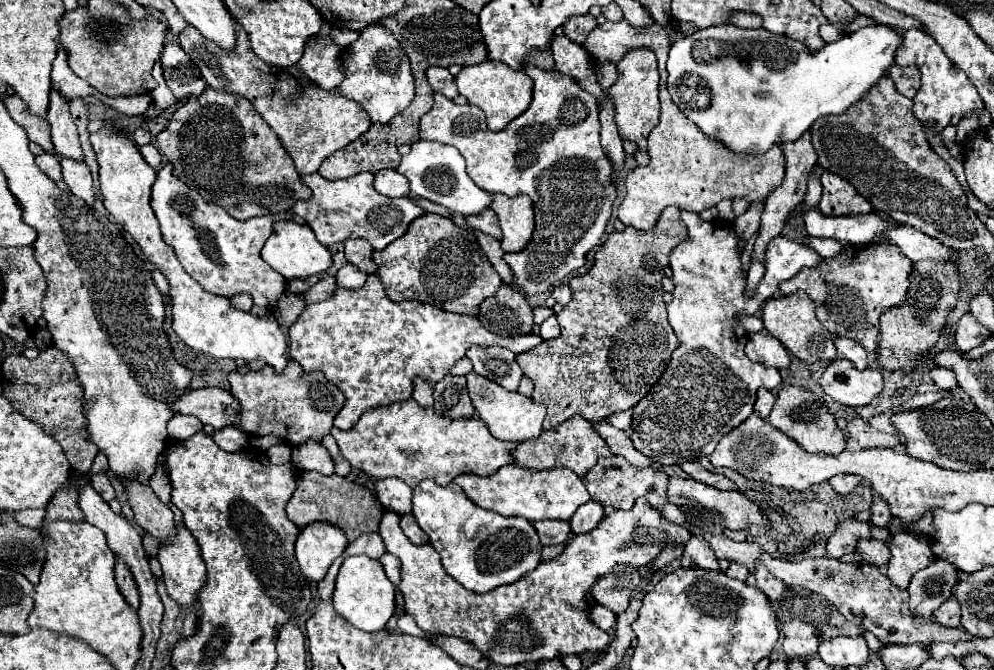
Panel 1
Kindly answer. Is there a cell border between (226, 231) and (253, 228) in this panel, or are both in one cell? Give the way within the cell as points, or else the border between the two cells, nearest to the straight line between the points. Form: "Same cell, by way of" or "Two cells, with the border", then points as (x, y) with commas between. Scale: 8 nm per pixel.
Same cell, by way of (239, 228)

